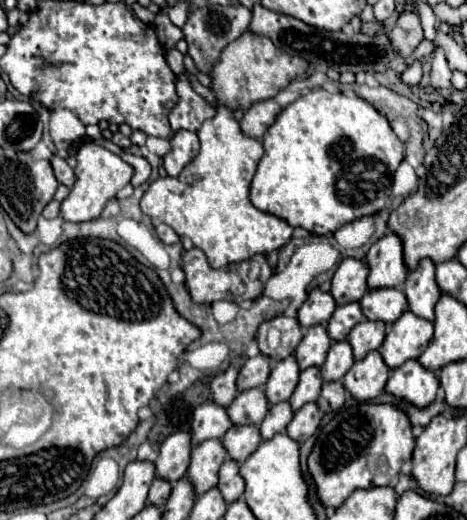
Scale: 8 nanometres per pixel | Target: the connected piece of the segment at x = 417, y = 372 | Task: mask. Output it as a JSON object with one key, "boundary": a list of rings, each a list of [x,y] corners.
{"boundary":[[[408,360],[390,372],[386,390],[398,398],[424,408],[434,402],[440,388],[436,372],[424,368],[418,360]]]}

